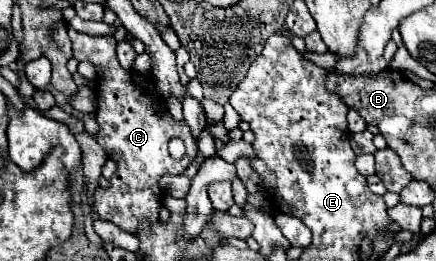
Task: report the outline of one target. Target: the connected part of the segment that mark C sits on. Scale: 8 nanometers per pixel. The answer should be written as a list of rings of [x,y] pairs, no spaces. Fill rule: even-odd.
[[[68,27],[68,35],[72,41],[72,53],[78,61],[90,61],[94,63],[98,77],[96,77],[96,99],[98,99],[98,111],[96,111],[96,121],[100,125],[98,137],[96,141],[104,147],[106,155],[116,161],[118,171],[116,175],[110,179],[110,189],[98,189],[96,191],[96,211],[102,219],[112,221],[114,225],[118,225],[120,229],[134,233],[138,223],[142,221],[142,217],[148,217],[150,221],[158,219],[160,207],[162,207],[162,191],[158,187],[158,179],[166,173],[170,175],[182,175],[186,171],[186,167],[192,163],[192,159],[198,153],[198,147],[190,135],[190,127],[184,121],[174,121],[172,115],[160,115],[154,109],[154,101],[158,101],[158,91],[154,87],[154,83],[150,81],[150,75],[140,75],[136,71],[126,71],[118,65],[116,59],[116,39],[114,37],[92,37],[92,35],[84,35],[74,31],[72,27]],[[172,137],[180,137],[186,143],[186,155],[182,159],[172,159],[168,153],[168,141]]]

